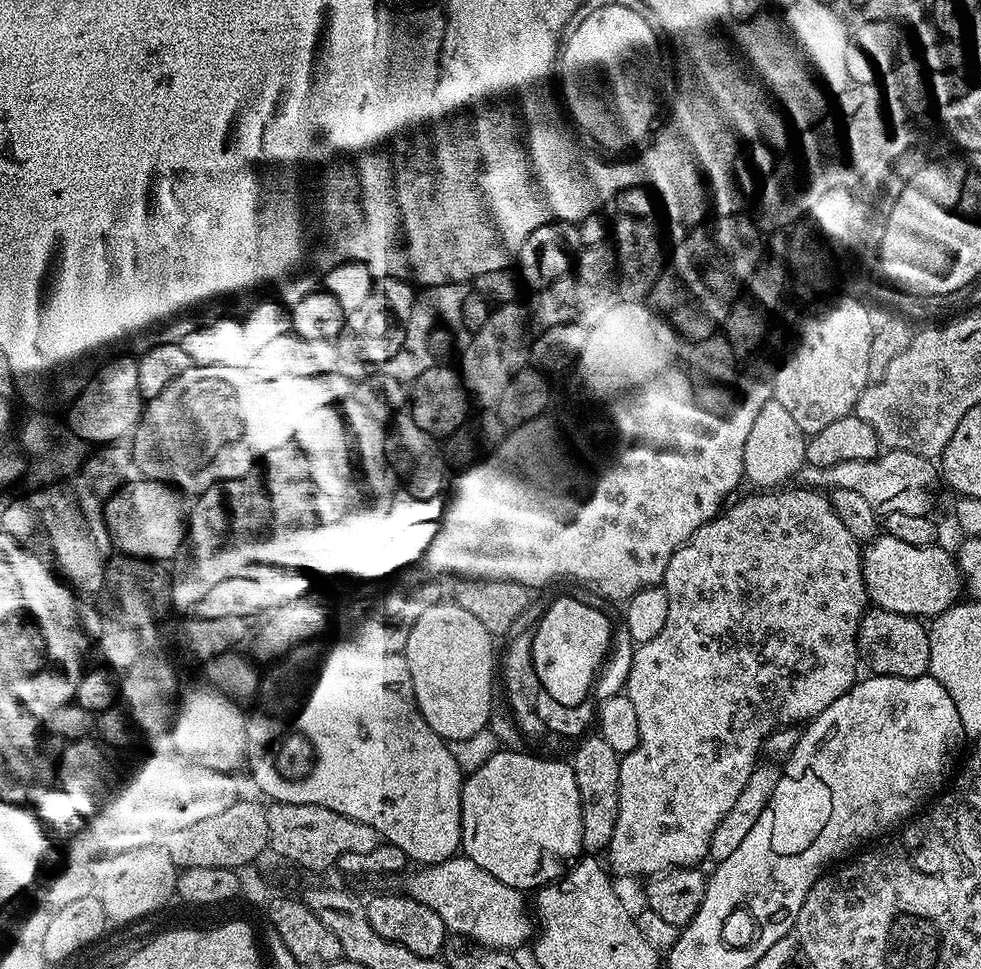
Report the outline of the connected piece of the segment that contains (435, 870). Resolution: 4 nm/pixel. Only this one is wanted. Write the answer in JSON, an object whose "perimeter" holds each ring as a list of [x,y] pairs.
{"perimeter":[[[457,854],[451,860],[420,866],[415,870],[417,872],[409,871],[403,877],[403,895],[434,910],[451,935],[453,932],[456,936],[465,936],[468,939],[465,941],[488,950],[517,950],[528,939],[533,939],[534,920],[533,917],[532,920],[528,917],[528,912],[524,909],[524,900],[520,897],[523,895],[517,889],[498,882],[494,874],[486,874],[482,866],[467,856]]]}

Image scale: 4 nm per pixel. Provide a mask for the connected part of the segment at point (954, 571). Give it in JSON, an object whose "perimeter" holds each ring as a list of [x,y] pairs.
{"perimeter":[[[880,534],[862,548],[860,562],[869,601],[877,608],[885,608],[903,616],[935,618],[962,596],[962,575],[959,563],[940,546],[910,546],[899,538]]]}

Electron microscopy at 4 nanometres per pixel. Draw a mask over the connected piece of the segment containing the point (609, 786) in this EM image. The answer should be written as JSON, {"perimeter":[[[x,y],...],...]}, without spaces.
{"perimeter":[[[599,734],[581,739],[576,753],[570,757],[574,778],[578,782],[580,801],[582,802],[582,838],[583,851],[588,854],[600,854],[608,847],[618,822],[620,805],[620,756]]]}

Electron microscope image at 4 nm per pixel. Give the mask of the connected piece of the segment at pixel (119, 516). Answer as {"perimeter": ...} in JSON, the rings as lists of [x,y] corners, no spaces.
{"perimeter":[[[136,478],[133,484],[125,483],[116,489],[104,506],[104,520],[115,547],[120,548],[128,556],[144,556],[145,561],[160,562],[168,560],[176,551],[183,549],[186,544],[186,504],[185,497],[173,485],[165,484],[162,480]]]}

